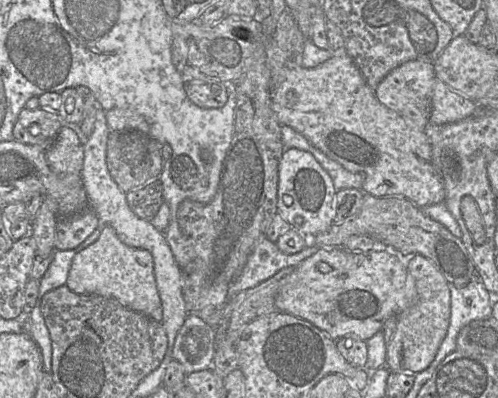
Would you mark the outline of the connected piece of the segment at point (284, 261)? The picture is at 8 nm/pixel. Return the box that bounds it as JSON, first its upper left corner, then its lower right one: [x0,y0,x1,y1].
[228,236,319,300]

